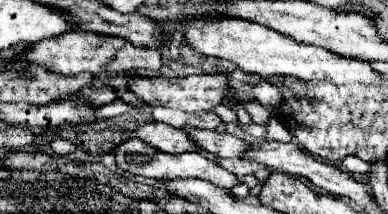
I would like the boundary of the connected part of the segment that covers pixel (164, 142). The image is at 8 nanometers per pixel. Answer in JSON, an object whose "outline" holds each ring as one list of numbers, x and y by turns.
{"outline":[[151,122,151,124,141,124,131,132,135,138,141,138,149,146,169,152,169,154,181,154,181,152,193,152,197,150,197,142,181,128,173,128,167,124]]}

